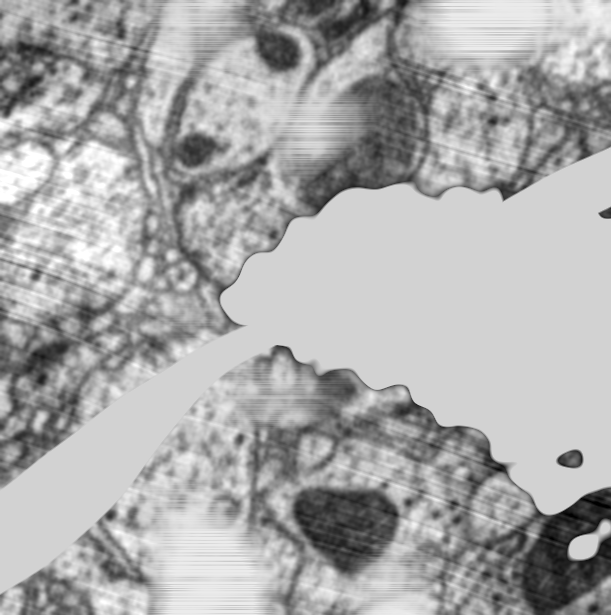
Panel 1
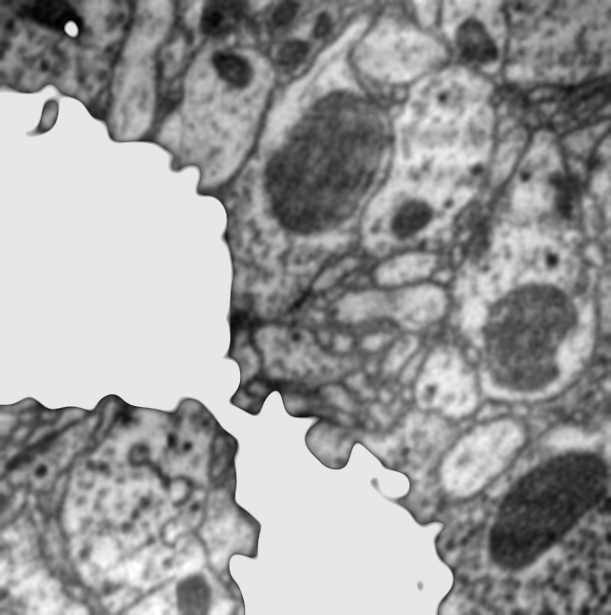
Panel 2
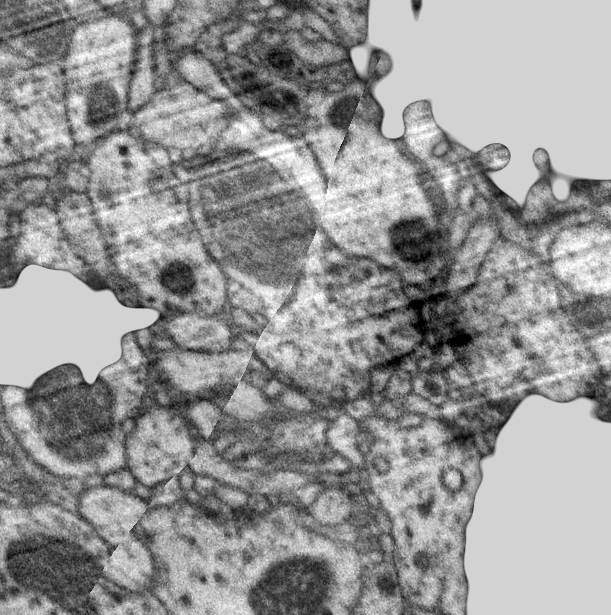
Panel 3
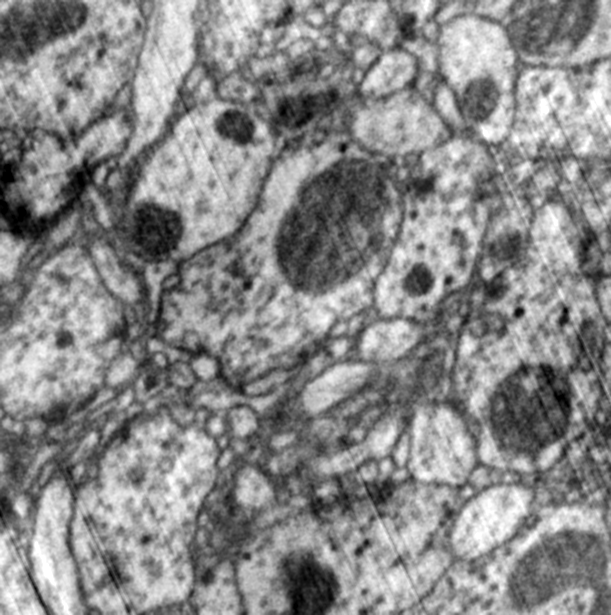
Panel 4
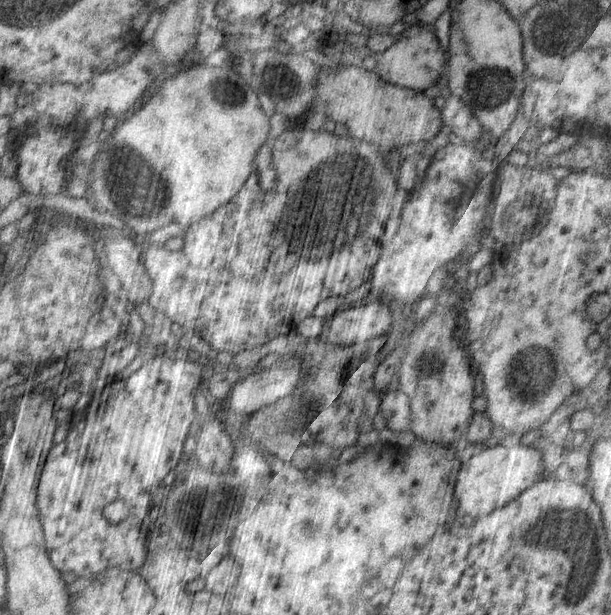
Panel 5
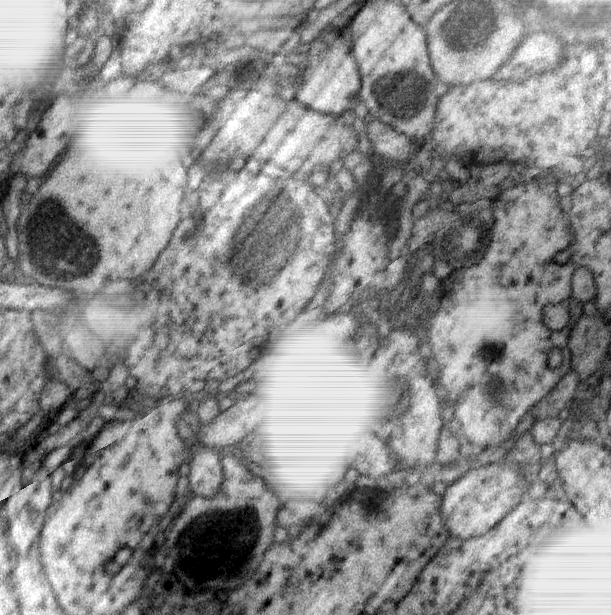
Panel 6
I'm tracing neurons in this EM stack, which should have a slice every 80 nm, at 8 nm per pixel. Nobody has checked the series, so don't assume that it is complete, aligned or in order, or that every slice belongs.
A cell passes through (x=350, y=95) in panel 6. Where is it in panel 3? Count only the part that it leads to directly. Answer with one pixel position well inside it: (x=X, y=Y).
(x=320, y=321)

